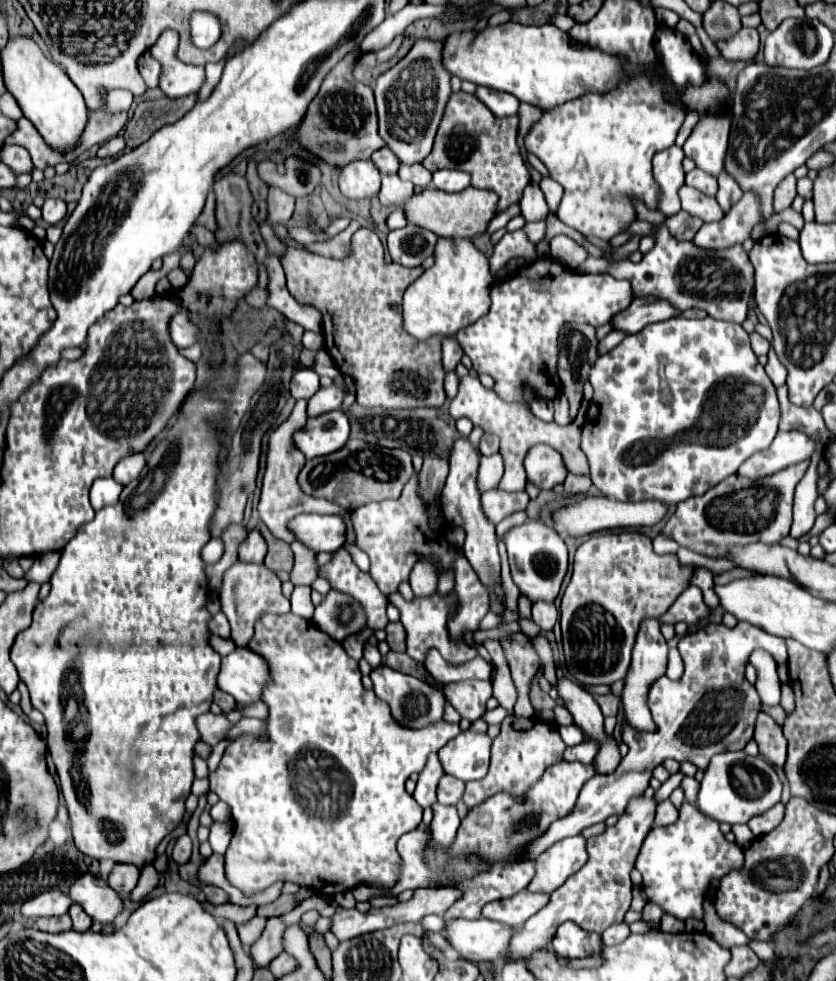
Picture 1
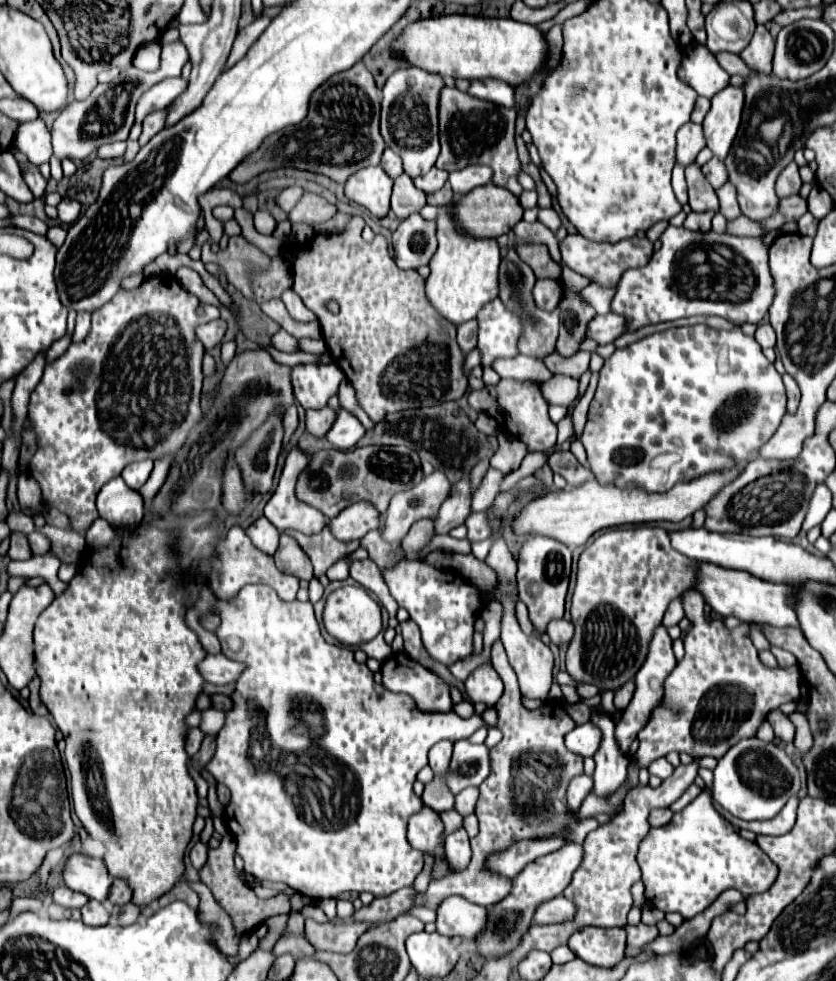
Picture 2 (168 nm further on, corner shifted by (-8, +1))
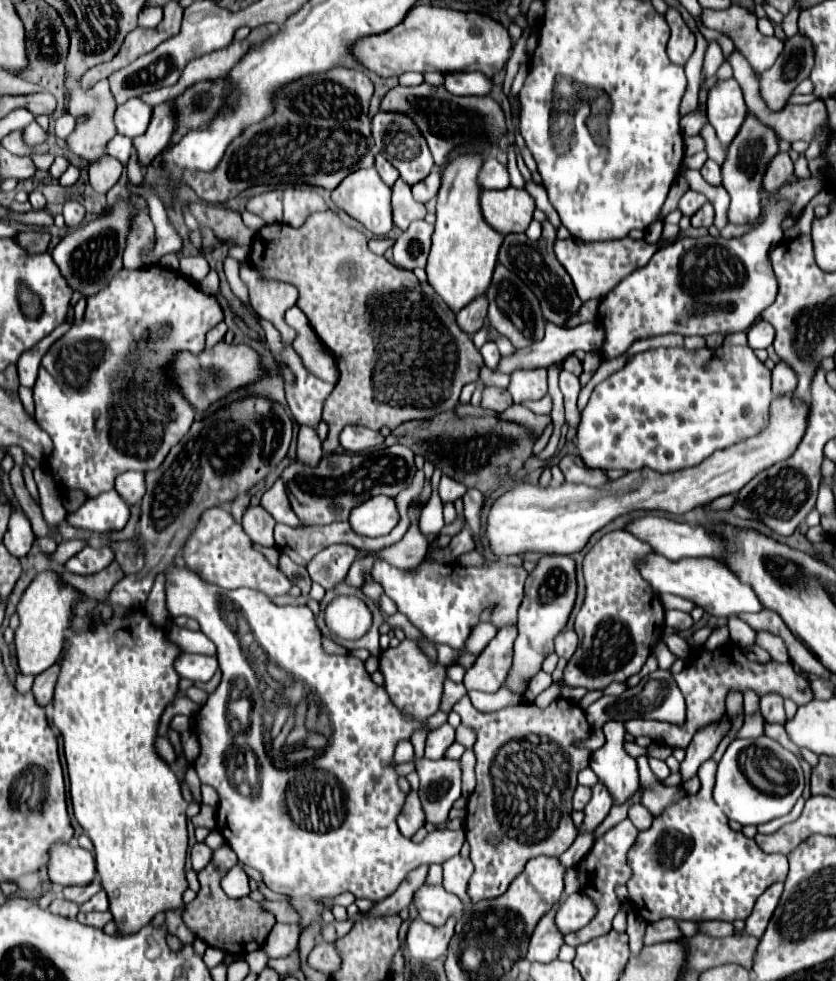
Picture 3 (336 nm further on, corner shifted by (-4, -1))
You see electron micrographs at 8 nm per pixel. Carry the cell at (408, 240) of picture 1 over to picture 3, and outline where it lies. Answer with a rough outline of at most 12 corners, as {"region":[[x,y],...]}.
{"region":[[413,221],[393,247],[395,265],[427,265],[433,225]]}

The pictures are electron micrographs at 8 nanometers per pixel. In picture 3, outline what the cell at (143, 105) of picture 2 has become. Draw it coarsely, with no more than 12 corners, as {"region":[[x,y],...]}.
{"region":[[141,99],[117,105],[119,135],[133,139],[147,131],[151,107]]}

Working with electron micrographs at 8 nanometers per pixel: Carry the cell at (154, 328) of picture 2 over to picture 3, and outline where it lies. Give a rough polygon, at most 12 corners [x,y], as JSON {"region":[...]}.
{"region":[[163,265],[121,269],[45,353],[61,489],[153,471],[195,413],[163,369],[223,321]]}

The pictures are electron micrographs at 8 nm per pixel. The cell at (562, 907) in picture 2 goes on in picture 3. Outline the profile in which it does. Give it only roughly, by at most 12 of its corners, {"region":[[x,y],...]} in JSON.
{"region":[[579,891],[561,899],[555,921],[563,933],[585,927],[597,905]]}

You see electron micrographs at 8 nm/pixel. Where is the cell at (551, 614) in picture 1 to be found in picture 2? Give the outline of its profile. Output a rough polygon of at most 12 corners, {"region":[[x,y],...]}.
{"region":[[553,619],[547,625],[551,641],[569,643],[573,625],[565,619]]}

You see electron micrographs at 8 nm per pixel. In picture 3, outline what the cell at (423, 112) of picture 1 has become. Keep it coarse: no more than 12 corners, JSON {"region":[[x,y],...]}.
{"region":[[403,113],[373,117],[375,147],[407,185],[425,179],[433,157]]}

